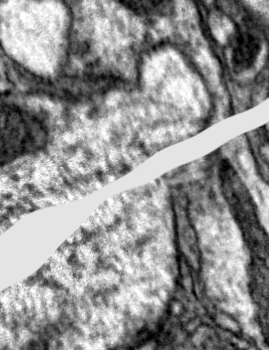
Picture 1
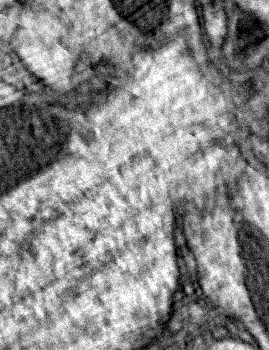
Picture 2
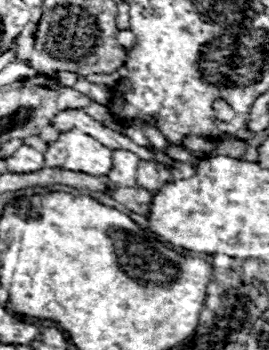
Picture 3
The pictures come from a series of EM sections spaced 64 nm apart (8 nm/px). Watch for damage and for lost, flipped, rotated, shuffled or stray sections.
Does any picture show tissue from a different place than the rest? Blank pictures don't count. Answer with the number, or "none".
3

